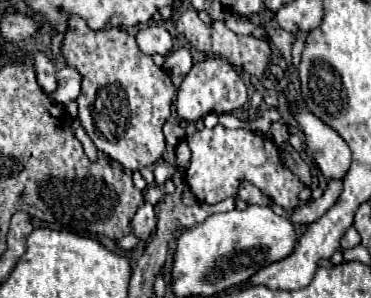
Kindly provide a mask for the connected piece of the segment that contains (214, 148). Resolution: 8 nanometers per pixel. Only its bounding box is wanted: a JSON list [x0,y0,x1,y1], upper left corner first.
[186,126,302,210]

